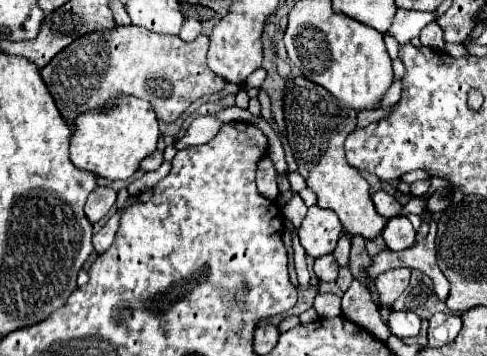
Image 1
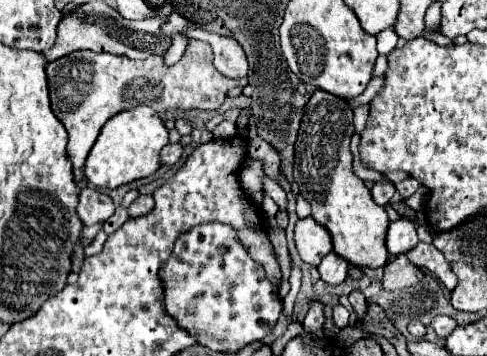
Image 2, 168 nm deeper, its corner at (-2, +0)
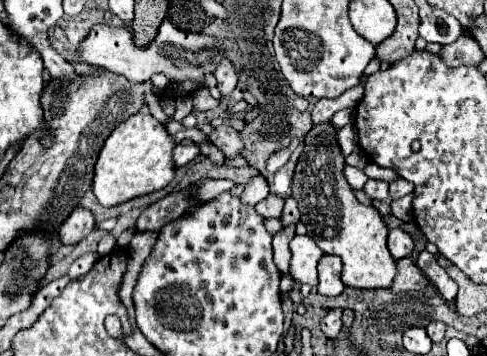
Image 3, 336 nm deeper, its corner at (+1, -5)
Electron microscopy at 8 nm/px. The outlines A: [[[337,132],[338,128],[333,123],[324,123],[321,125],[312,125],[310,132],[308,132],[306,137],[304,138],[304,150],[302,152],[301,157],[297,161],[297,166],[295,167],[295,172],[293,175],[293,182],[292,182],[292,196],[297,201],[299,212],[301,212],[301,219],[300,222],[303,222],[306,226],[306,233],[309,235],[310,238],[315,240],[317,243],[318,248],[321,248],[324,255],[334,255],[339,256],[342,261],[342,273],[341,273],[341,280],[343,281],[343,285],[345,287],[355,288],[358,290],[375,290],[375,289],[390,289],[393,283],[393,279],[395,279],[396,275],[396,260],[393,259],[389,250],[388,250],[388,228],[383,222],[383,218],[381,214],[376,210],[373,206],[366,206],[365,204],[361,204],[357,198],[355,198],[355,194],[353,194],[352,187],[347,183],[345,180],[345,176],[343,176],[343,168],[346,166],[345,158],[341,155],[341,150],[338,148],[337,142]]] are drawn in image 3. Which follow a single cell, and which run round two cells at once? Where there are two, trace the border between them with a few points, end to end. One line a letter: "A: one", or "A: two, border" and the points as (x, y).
A: one

